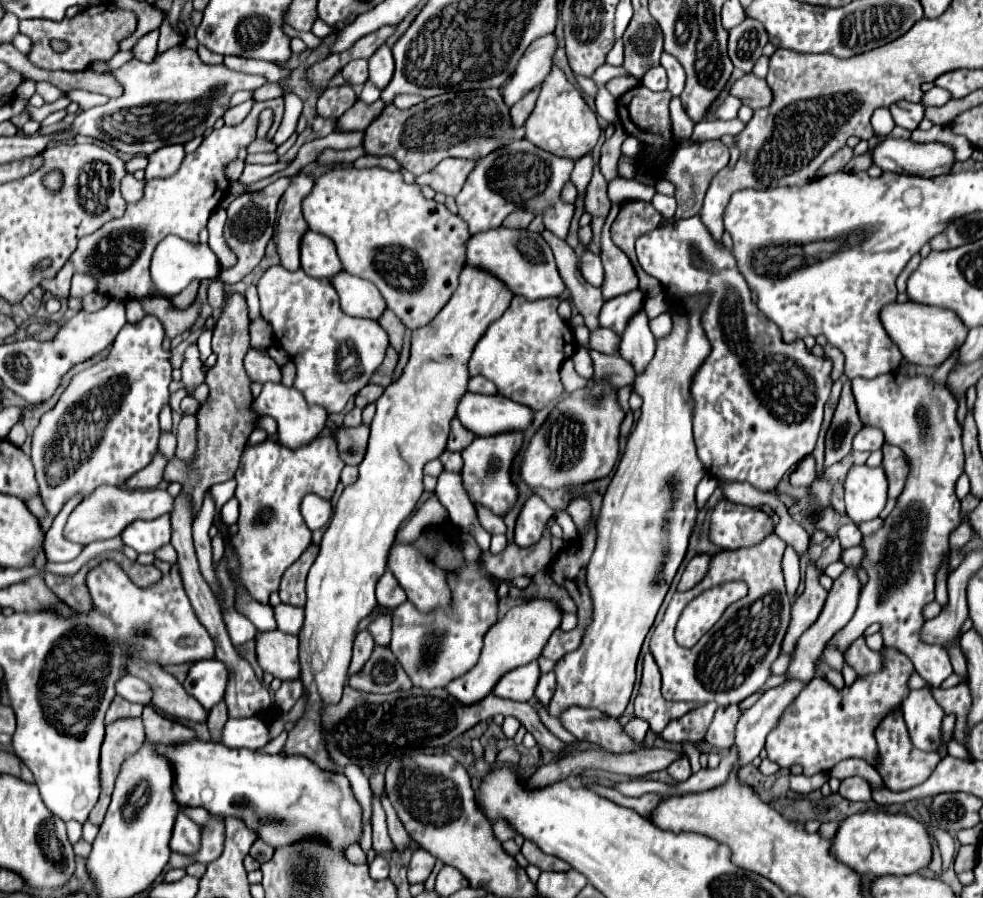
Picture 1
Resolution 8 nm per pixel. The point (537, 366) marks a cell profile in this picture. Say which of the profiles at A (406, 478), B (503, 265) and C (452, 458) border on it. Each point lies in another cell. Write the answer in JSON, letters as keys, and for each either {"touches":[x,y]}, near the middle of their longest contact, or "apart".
{"A":{"touches":[484,333]},"B":{"touches":[536,299]},"C":"apart"}

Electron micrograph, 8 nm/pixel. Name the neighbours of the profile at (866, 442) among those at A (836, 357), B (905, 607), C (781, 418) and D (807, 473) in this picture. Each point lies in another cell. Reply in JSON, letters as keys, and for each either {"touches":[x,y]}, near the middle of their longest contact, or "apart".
{"A":"apart","B":{"touches":[877,427]},"C":"apart","D":"apart"}

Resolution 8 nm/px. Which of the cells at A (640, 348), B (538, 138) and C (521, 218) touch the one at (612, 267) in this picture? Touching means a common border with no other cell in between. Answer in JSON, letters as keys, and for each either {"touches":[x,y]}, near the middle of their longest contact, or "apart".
{"A":"apart","B":"apart","C":"apart"}

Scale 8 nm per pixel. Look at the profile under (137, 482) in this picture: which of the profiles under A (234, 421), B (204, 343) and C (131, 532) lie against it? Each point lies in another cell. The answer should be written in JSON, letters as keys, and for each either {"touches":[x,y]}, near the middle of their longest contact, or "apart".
{"A":{"touches":[163,471]},"B":"apart","C":"apart"}

